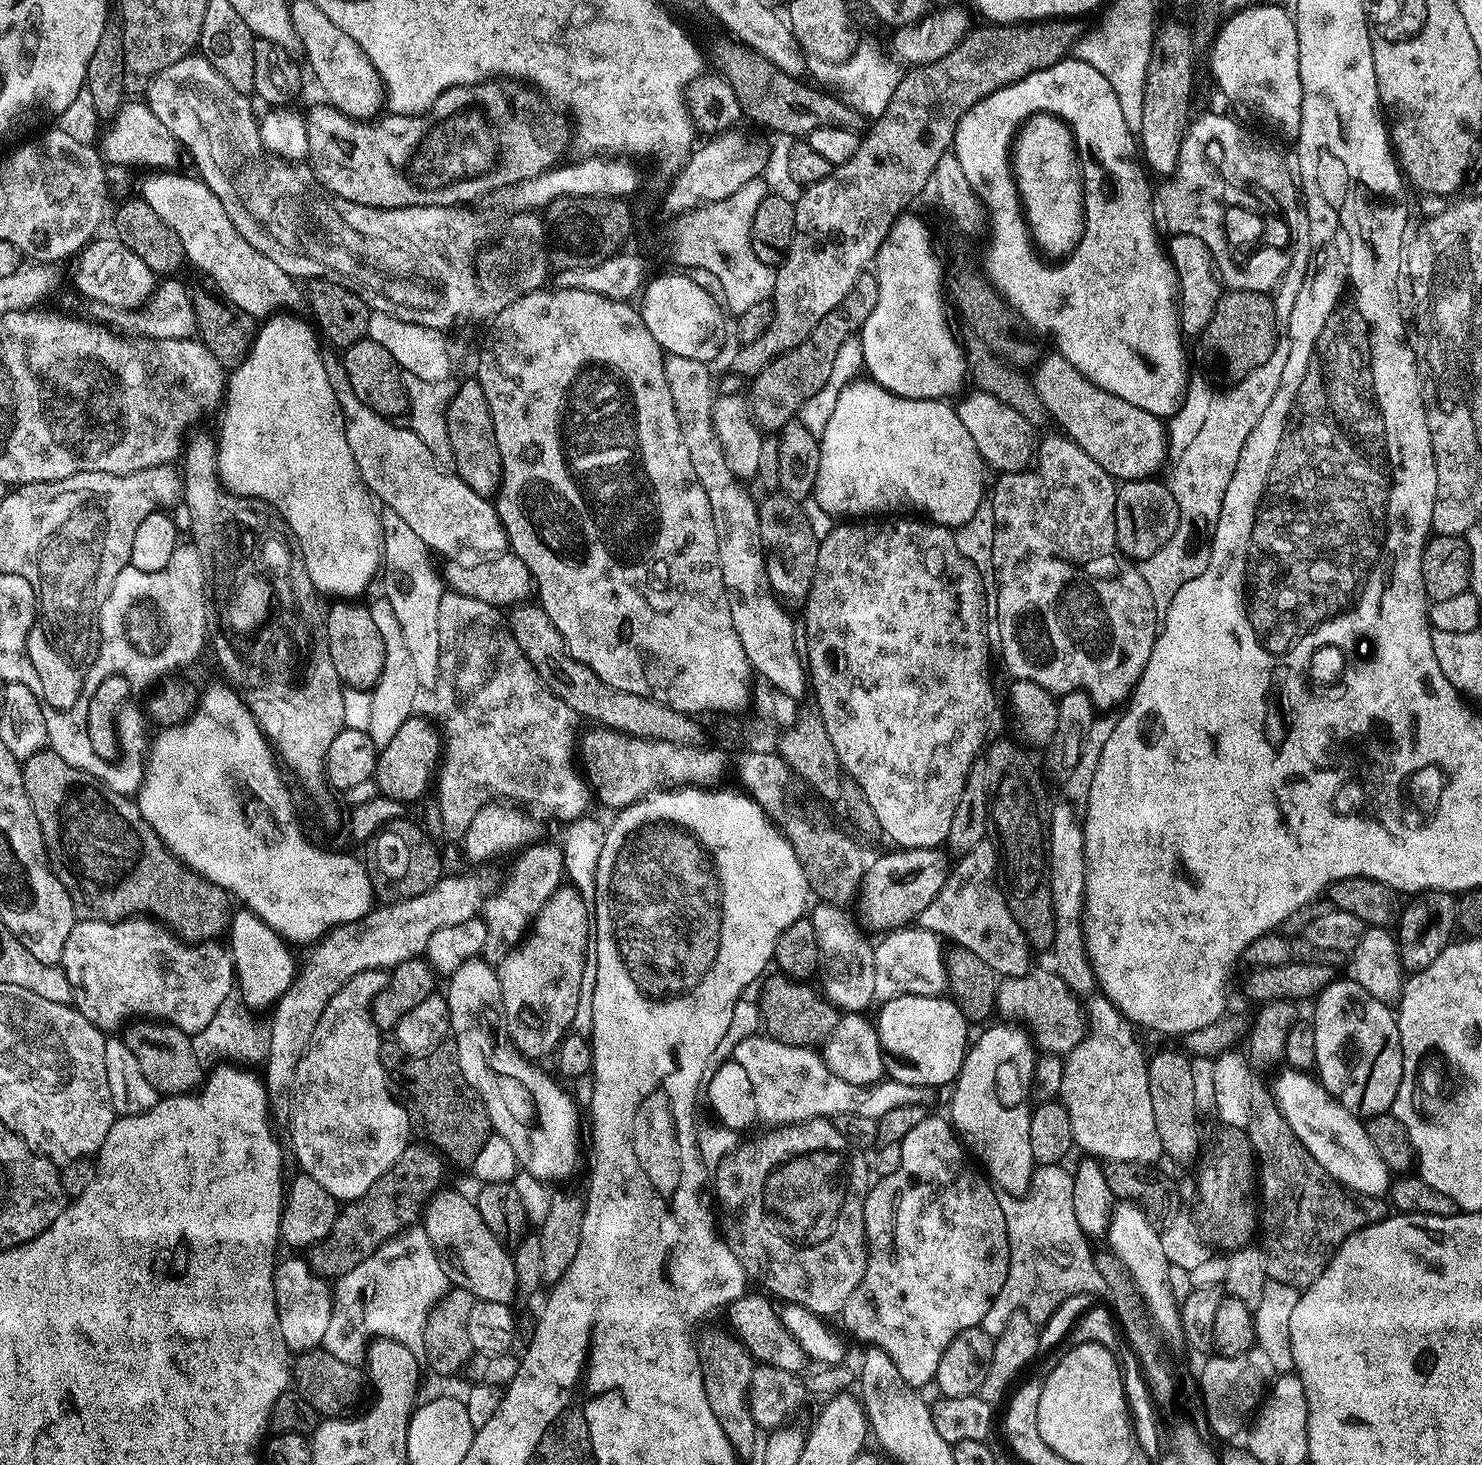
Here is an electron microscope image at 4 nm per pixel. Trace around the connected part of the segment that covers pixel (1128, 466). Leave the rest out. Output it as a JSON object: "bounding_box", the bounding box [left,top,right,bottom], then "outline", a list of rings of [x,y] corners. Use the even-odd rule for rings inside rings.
{"bounding_box":[1030,355,1166,481],"outline":[[[1045,355],[1035,365],[1036,373],[1031,373],[1030,379],[1045,413],[1060,427],[1057,429],[1078,446],[1082,446],[1082,450],[1086,450],[1086,454],[1090,454],[1090,458],[1094,458],[1094,462],[1098,462],[1098,466],[1102,466],[1102,470],[1106,470],[1117,481],[1142,480],[1156,473],[1154,471],[1159,468],[1164,454],[1166,455],[1166,428],[1161,417],[1146,414],[1146,410],[1138,410],[1138,406],[1130,406],[1130,402],[1094,386],[1094,382],[1074,370],[1074,366],[1070,366],[1064,356],[1051,355]]]}

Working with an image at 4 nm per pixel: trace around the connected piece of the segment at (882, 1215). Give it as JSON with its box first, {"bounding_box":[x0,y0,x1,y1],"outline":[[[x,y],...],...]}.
{"bounding_box":[842,1114,1012,1390],"outline":[[[929,1114],[925,1120],[918,1122],[918,1126],[914,1126],[914,1130],[910,1130],[910,1134],[901,1136],[898,1143],[901,1146],[901,1165],[892,1174],[879,1177],[868,1190],[868,1197],[864,1203],[864,1235],[868,1242],[868,1261],[862,1282],[858,1282],[854,1294],[850,1294],[842,1316],[843,1319],[852,1320],[853,1334],[858,1339],[865,1340],[863,1342],[865,1345],[886,1346],[890,1358],[894,1358],[894,1366],[898,1366],[898,1374],[906,1378],[910,1387],[920,1390],[923,1389],[923,1384],[931,1385],[935,1381],[938,1362],[946,1346],[950,1346],[952,1339],[962,1334],[962,1330],[970,1330],[983,1325],[994,1298],[998,1298],[1002,1286],[1006,1286],[1006,1274],[1010,1266],[1012,1248],[1008,1244],[1005,1215],[998,1206],[997,1189],[975,1167],[972,1169],[964,1161],[965,1145],[958,1139],[951,1123],[945,1117],[943,1120],[936,1114]]]}

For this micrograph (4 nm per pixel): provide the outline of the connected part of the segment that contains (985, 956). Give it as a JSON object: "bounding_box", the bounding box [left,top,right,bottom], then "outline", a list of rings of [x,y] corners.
{"bounding_box":[918,838,1033,977],"outline":[[[985,838],[981,844],[974,846],[974,850],[963,853],[957,860],[960,861],[957,864],[955,861],[954,867],[949,871],[947,882],[942,886],[942,890],[938,890],[934,902],[930,902],[926,910],[922,910],[918,919],[919,927],[935,932],[945,941],[953,940],[963,951],[982,958],[986,966],[996,971],[997,977],[1026,975],[1033,967],[1032,960],[1028,957],[1030,945],[1022,934],[1018,922],[1014,922],[1014,914],[1010,914],[1008,904],[1004,901],[1004,893],[1000,891],[996,848],[991,839]]]}

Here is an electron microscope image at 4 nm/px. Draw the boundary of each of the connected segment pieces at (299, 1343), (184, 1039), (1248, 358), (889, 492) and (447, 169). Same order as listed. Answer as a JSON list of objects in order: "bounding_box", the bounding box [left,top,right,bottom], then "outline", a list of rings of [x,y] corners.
[{"bounding_box":[274,1259,334,1353],"outline":[[[281,1259],[274,1274],[274,1302],[278,1310],[278,1326],[282,1326],[282,1338],[289,1353],[309,1352],[323,1345],[326,1326],[330,1326],[334,1288],[318,1275],[307,1259]]]},{"bounding_box":[123,1018,202,1096],"outline":[[[152,1018],[133,1019],[123,1032],[124,1045],[129,1048],[130,1054],[134,1054],[142,1074],[146,1074],[146,1082],[154,1086],[156,1093],[164,1096],[180,1096],[193,1091],[201,1083],[202,1060],[194,1054],[192,1036],[189,1033],[174,1027],[173,1024],[157,1022]]]},{"bounding_box":[1207,291,1276,377],"outline":[[[1225,291],[1221,293],[1214,315],[1207,323],[1208,344],[1220,348],[1228,356],[1232,376],[1246,377],[1252,370],[1266,362],[1276,348],[1276,310],[1267,293],[1252,291]]]},{"bounding_box":[814,378,986,526],"outline":[[[857,378],[846,385],[838,394],[838,402],[834,402],[834,414],[826,430],[819,436],[820,461],[818,462],[818,478],[816,479],[816,491],[814,498],[818,506],[822,506],[833,518],[872,518],[875,512],[890,512],[894,508],[913,508],[913,513],[923,514],[931,523],[945,526],[959,526],[970,522],[981,502],[986,498],[986,484],[984,488],[984,472],[986,465],[982,454],[978,454],[978,446],[974,446],[974,438],[970,438],[966,426],[962,426],[962,420],[958,418],[955,407],[946,404],[943,399],[915,400],[914,398],[902,398],[893,392],[887,392],[883,387],[873,384],[871,379]]]},{"bounding_box":[306,78,564,208],"outline":[[[493,78],[481,84],[454,86],[418,116],[384,114],[370,120],[355,120],[331,104],[320,102],[317,108],[306,112],[307,163],[325,192],[371,208],[464,206],[499,188],[511,189],[557,167],[564,144],[560,141],[559,126],[552,124],[551,114],[544,109],[545,101],[535,91],[527,92],[524,86],[516,86],[520,88],[512,92],[508,84],[511,83],[507,79]]]}]

